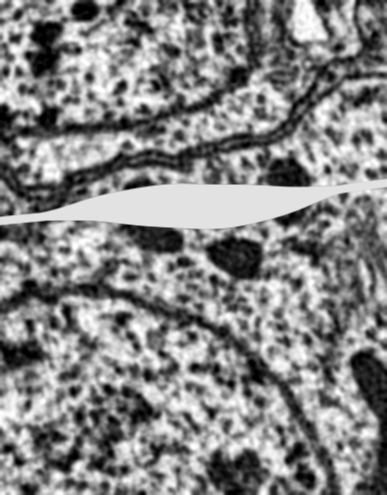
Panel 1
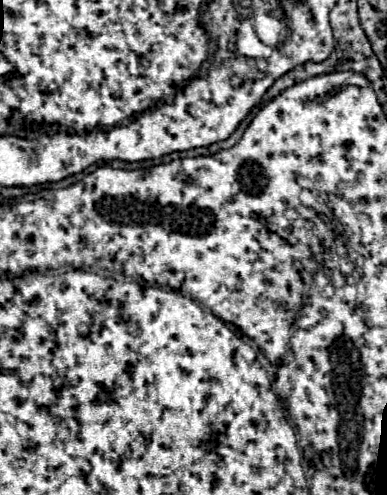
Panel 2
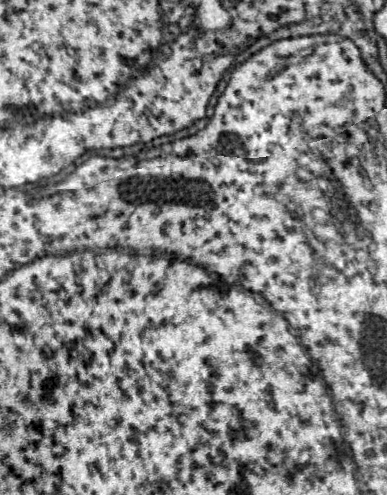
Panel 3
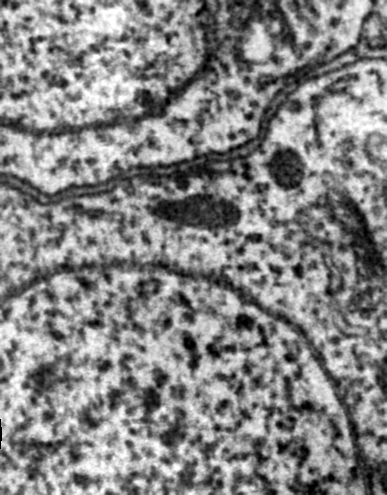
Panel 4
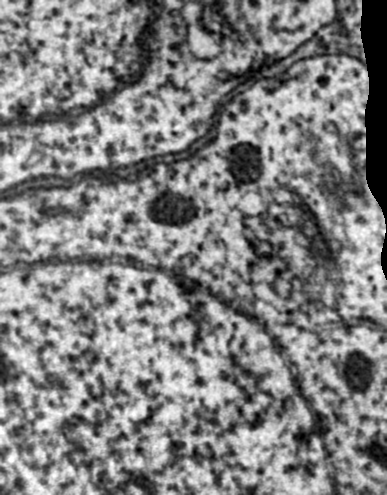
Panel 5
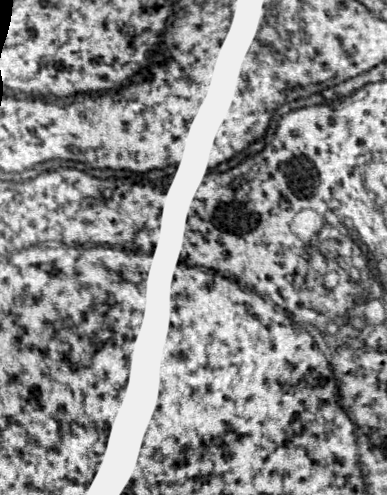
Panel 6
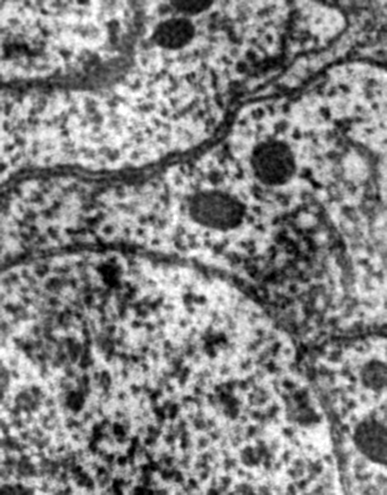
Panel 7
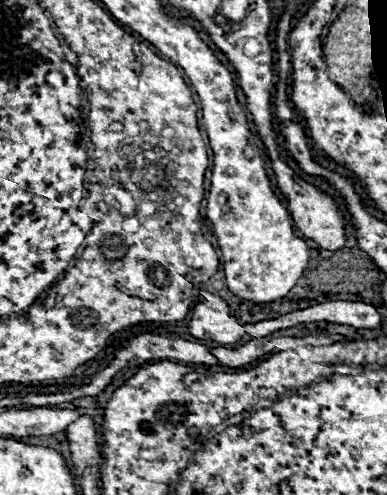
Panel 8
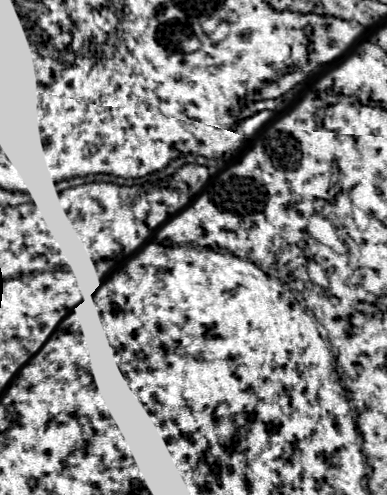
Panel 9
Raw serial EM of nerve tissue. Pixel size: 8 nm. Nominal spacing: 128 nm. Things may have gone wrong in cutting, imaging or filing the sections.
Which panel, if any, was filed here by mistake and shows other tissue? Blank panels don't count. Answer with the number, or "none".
8

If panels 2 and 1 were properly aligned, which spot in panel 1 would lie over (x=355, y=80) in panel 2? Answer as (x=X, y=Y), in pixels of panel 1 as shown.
(x=385, y=81)

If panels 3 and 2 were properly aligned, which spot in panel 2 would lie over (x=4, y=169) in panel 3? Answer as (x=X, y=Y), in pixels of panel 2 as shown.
(x=16, y=171)

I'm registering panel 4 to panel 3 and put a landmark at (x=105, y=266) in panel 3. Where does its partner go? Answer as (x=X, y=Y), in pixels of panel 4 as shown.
(x=132, y=288)

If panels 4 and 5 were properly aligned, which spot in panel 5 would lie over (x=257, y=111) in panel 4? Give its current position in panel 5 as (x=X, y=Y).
(x=214, y=108)

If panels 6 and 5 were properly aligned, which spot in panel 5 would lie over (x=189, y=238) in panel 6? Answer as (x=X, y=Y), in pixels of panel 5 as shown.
(x=138, y=232)

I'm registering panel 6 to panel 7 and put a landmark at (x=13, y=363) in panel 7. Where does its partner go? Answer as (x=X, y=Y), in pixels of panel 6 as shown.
(x=9, y=352)

